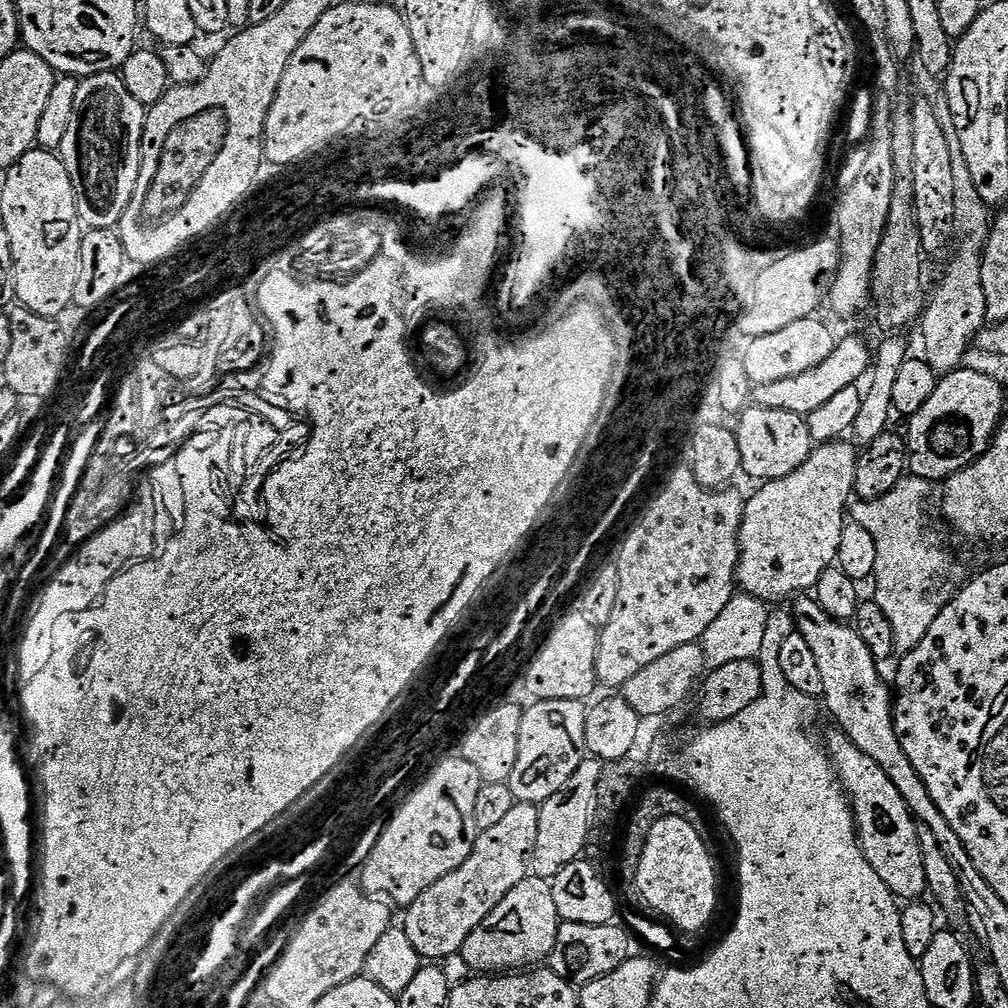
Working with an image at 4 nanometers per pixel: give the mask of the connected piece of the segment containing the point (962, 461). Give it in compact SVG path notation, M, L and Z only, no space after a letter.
M967 366L957 371L949 372L937 383L934 394L930 394L930 402L922 406L918 414L910 417L912 424L906 431L906 443L908 445L907 467L911 475L921 476L929 482L947 481L955 472L961 472L969 468L983 452L986 452L992 444L992 438L999 428L1004 412L1005 385L995 381L994 378L980 374Z

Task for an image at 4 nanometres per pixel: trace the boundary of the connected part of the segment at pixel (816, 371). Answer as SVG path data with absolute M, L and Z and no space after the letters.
M848 336L839 341L836 350L826 362L810 370L798 374L794 378L780 378L778 382L766 382L755 385L755 407L770 410L790 410L792 414L808 418L812 412L821 410L834 395L841 393L846 387L857 387L864 375L869 375L874 364L874 352L860 336Z

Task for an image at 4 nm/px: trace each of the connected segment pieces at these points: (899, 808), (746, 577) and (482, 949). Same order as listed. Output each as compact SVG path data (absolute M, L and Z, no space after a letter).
M841 730L826 736L828 755L836 766L844 790L852 797L852 810L856 813L856 830L860 845L874 866L874 874L886 882L893 896L904 902L916 902L928 892L926 866L922 858L918 821L906 806L902 794L886 774L886 770L868 757Z
M846 442L821 443L813 447L810 458L798 470L794 470L794 474L781 480L767 481L763 486L757 487L760 489L752 497L747 497L744 522L740 527L738 569L738 584L745 593L776 606L815 589L827 568L837 563L846 513L856 491L858 471L857 445L844 443Z
M530 874L494 906L491 914L466 938L458 954L476 974L528 970L551 957L561 923L551 883L545 877Z

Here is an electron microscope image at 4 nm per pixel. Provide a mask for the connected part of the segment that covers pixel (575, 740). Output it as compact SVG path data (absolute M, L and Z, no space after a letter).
M537 700L524 708L522 730L518 732L518 762L514 762L514 774L506 781L510 790L514 790L514 798L521 804L543 804L546 798L558 794L566 782L578 770L578 766L586 759L584 739L586 738L586 722L588 708L584 700Z

